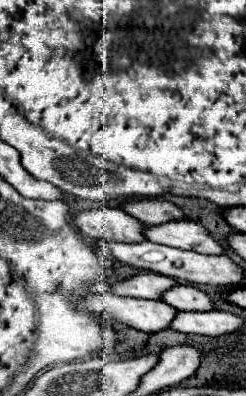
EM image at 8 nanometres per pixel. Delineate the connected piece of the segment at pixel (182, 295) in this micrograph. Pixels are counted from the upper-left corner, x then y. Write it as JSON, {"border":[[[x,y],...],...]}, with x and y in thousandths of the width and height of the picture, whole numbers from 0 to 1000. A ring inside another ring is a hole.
{"border":[[[715,717],[699,722],[691,732],[659,737],[650,742],[650,758],[699,778],[724,778],[724,783],[805,783],[805,788],[837,788],[837,783],[862,783],[862,768],[854,768],[854,747],[829,742],[821,732],[789,727],[789,722],[740,722],[740,717]]]}

